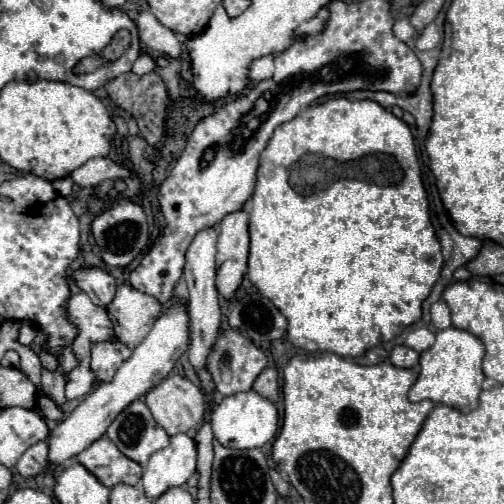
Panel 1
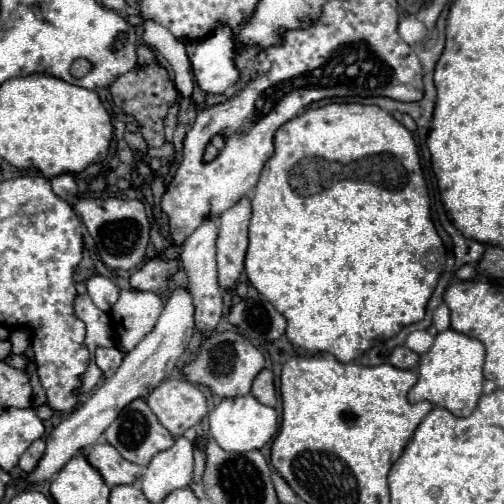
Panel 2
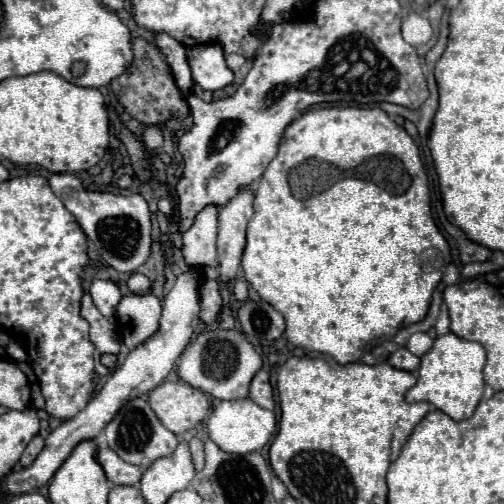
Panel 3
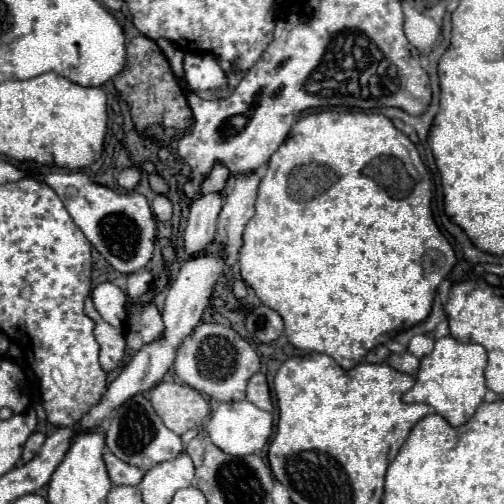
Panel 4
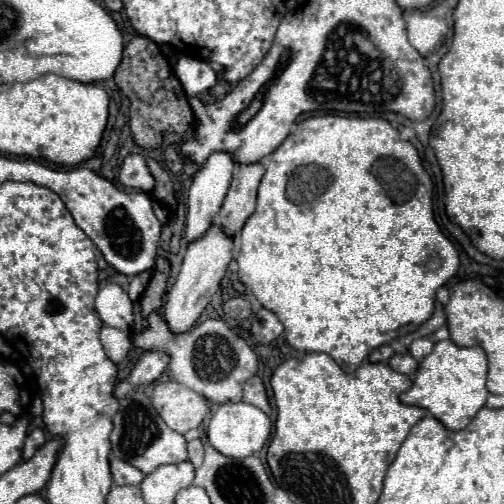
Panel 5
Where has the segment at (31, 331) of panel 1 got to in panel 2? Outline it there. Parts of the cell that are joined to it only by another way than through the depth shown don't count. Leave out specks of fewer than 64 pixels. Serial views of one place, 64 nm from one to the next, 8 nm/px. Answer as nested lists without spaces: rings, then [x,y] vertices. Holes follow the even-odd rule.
[[[14,330],[10,334],[10,344],[12,344],[12,354],[26,354],[30,346],[30,338],[24,330]]]

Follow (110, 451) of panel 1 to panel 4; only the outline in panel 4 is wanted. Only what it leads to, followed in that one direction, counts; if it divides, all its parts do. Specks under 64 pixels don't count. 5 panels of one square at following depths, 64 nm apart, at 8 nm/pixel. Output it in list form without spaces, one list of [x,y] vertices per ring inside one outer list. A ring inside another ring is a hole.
[[[106,452],[104,454],[104,462],[108,466],[108,474],[110,474],[110,480],[112,484],[130,484],[130,486],[138,486],[144,472],[136,466],[130,466],[126,462],[122,462],[120,458],[116,458],[112,452]]]

